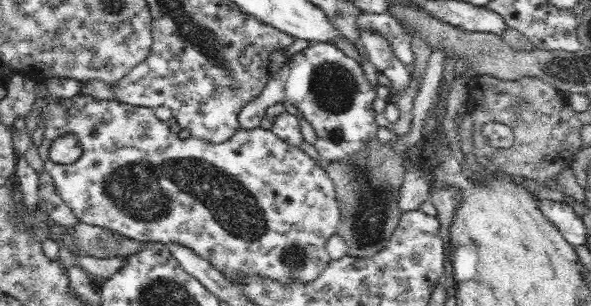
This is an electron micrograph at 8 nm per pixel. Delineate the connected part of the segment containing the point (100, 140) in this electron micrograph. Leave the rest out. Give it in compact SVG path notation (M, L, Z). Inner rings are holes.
M78 94L74 97L64 99L54 96L47 97L46 106L43 107L40 117L43 117L44 138L38 147L39 155L44 161L45 171L50 174L55 192L66 202L66 206L75 213L76 218L84 224L106 228L114 231L120 236L136 239L140 242L182 243L182 246L196 253L204 261L210 262L213 269L220 271L226 278L231 277L260 277L261 279L272 279L275 283L312 283L325 271L330 255L326 250L328 239L338 232L341 221L341 210L335 192L334 182L330 179L326 168L316 164L316 160L308 156L306 152L294 147L285 140L280 139L271 129L261 126L251 130L239 128L230 139L222 143L210 143L202 141L197 137L190 136L181 139L178 133L170 130L168 123L156 118L154 109L151 107L134 106L119 102L116 99L96 99L91 95ZM64 134L74 134L78 142L82 144L82 155L68 165L54 163L49 158L48 151L51 143Z

